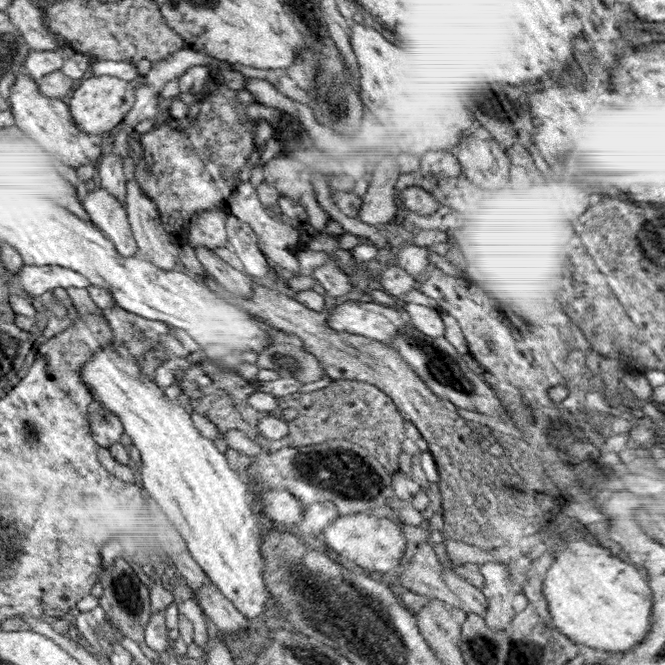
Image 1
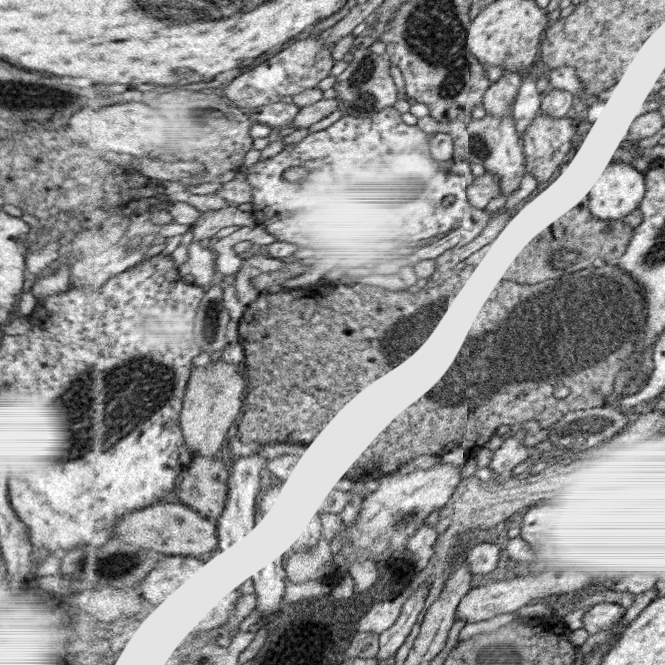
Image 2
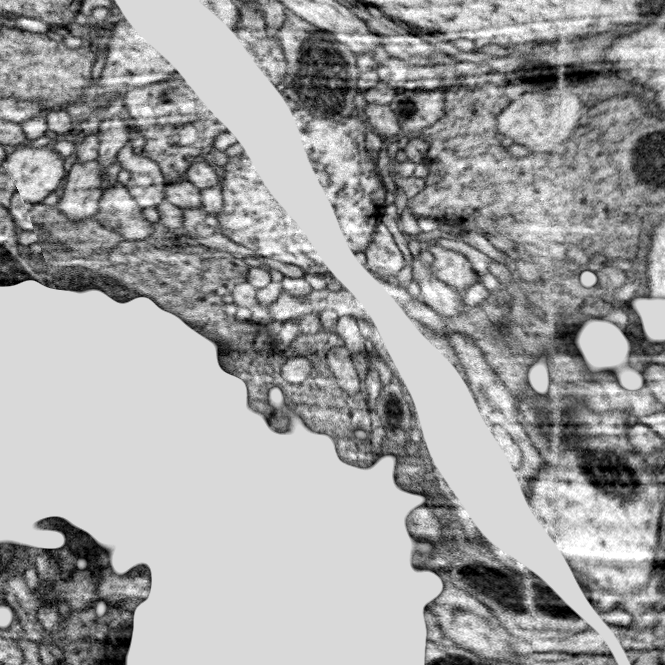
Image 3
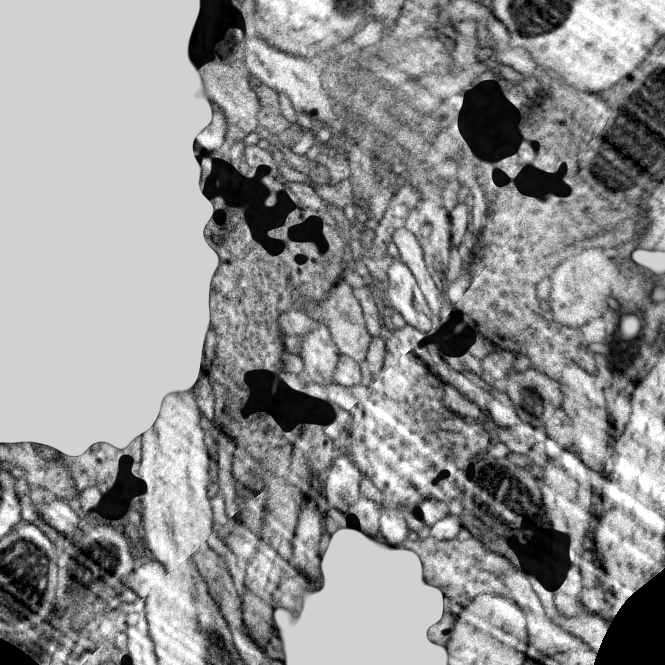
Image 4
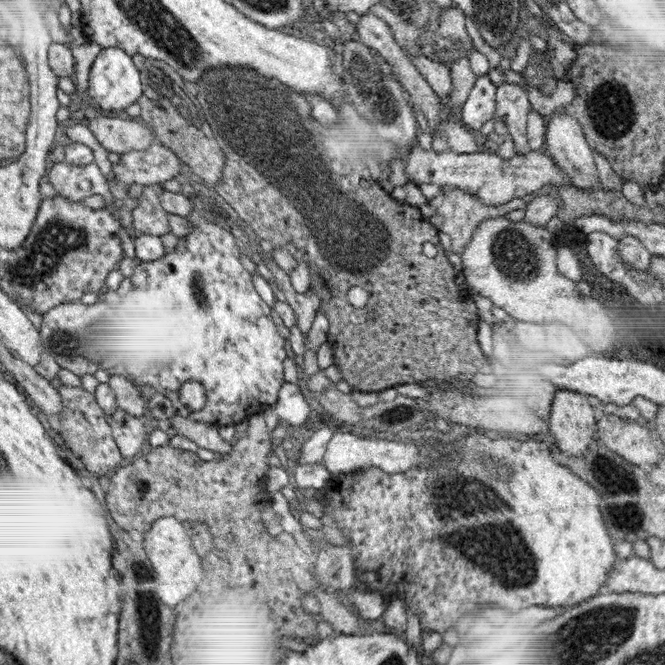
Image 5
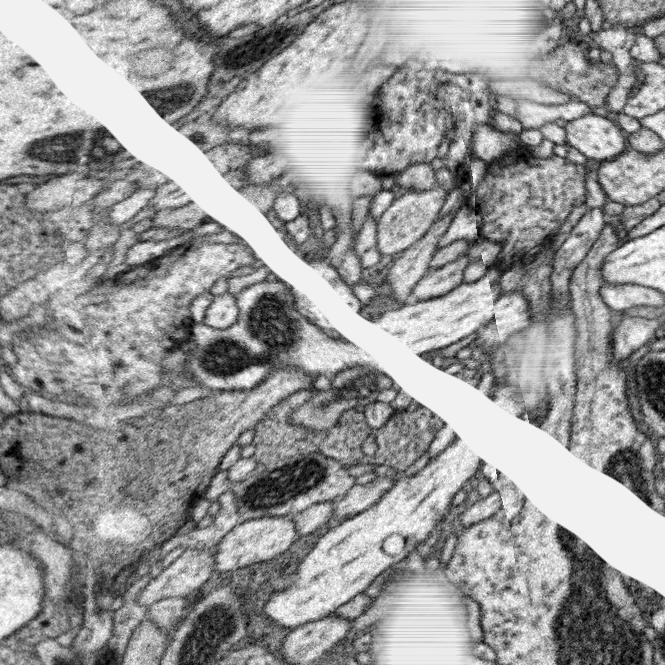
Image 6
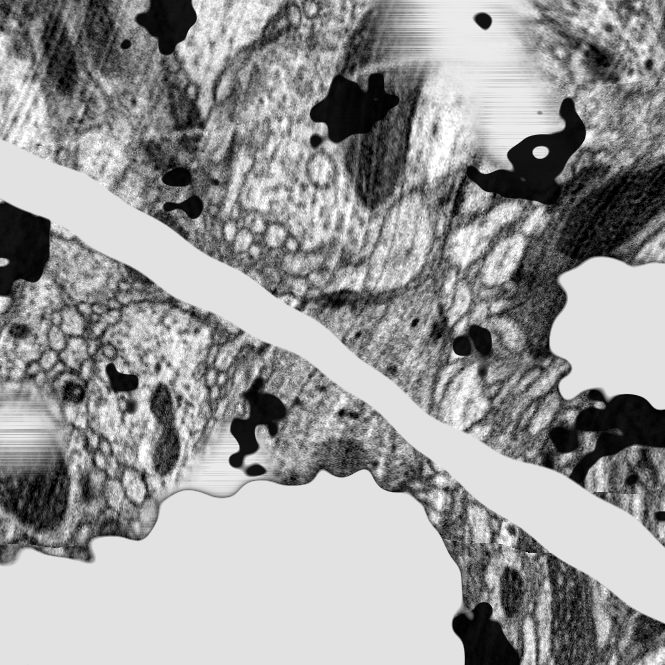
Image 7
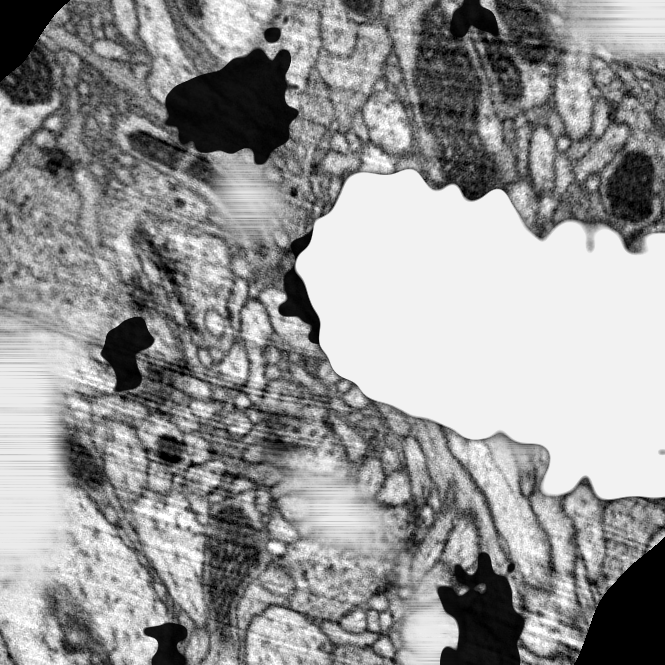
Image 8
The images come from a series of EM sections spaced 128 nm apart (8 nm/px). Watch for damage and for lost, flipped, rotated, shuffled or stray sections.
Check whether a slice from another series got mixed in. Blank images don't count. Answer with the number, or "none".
none

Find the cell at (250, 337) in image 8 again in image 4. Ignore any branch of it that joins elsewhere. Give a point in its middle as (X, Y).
(399, 295)

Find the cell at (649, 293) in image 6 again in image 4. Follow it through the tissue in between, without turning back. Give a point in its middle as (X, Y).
(148, 580)

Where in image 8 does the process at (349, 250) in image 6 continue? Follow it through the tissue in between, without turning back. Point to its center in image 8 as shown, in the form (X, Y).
(201, 478)

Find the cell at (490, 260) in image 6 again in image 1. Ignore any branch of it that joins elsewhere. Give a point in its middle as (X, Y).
(206, 230)

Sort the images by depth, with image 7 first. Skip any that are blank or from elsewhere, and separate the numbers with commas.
7, 2, 5, 3, 4, 8, 1, 6

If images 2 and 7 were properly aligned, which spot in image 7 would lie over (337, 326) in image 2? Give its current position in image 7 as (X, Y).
(304, 400)

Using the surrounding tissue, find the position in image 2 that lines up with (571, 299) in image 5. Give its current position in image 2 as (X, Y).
(339, 584)

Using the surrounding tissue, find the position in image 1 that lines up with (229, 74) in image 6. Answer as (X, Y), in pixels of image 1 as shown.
(492, 115)

